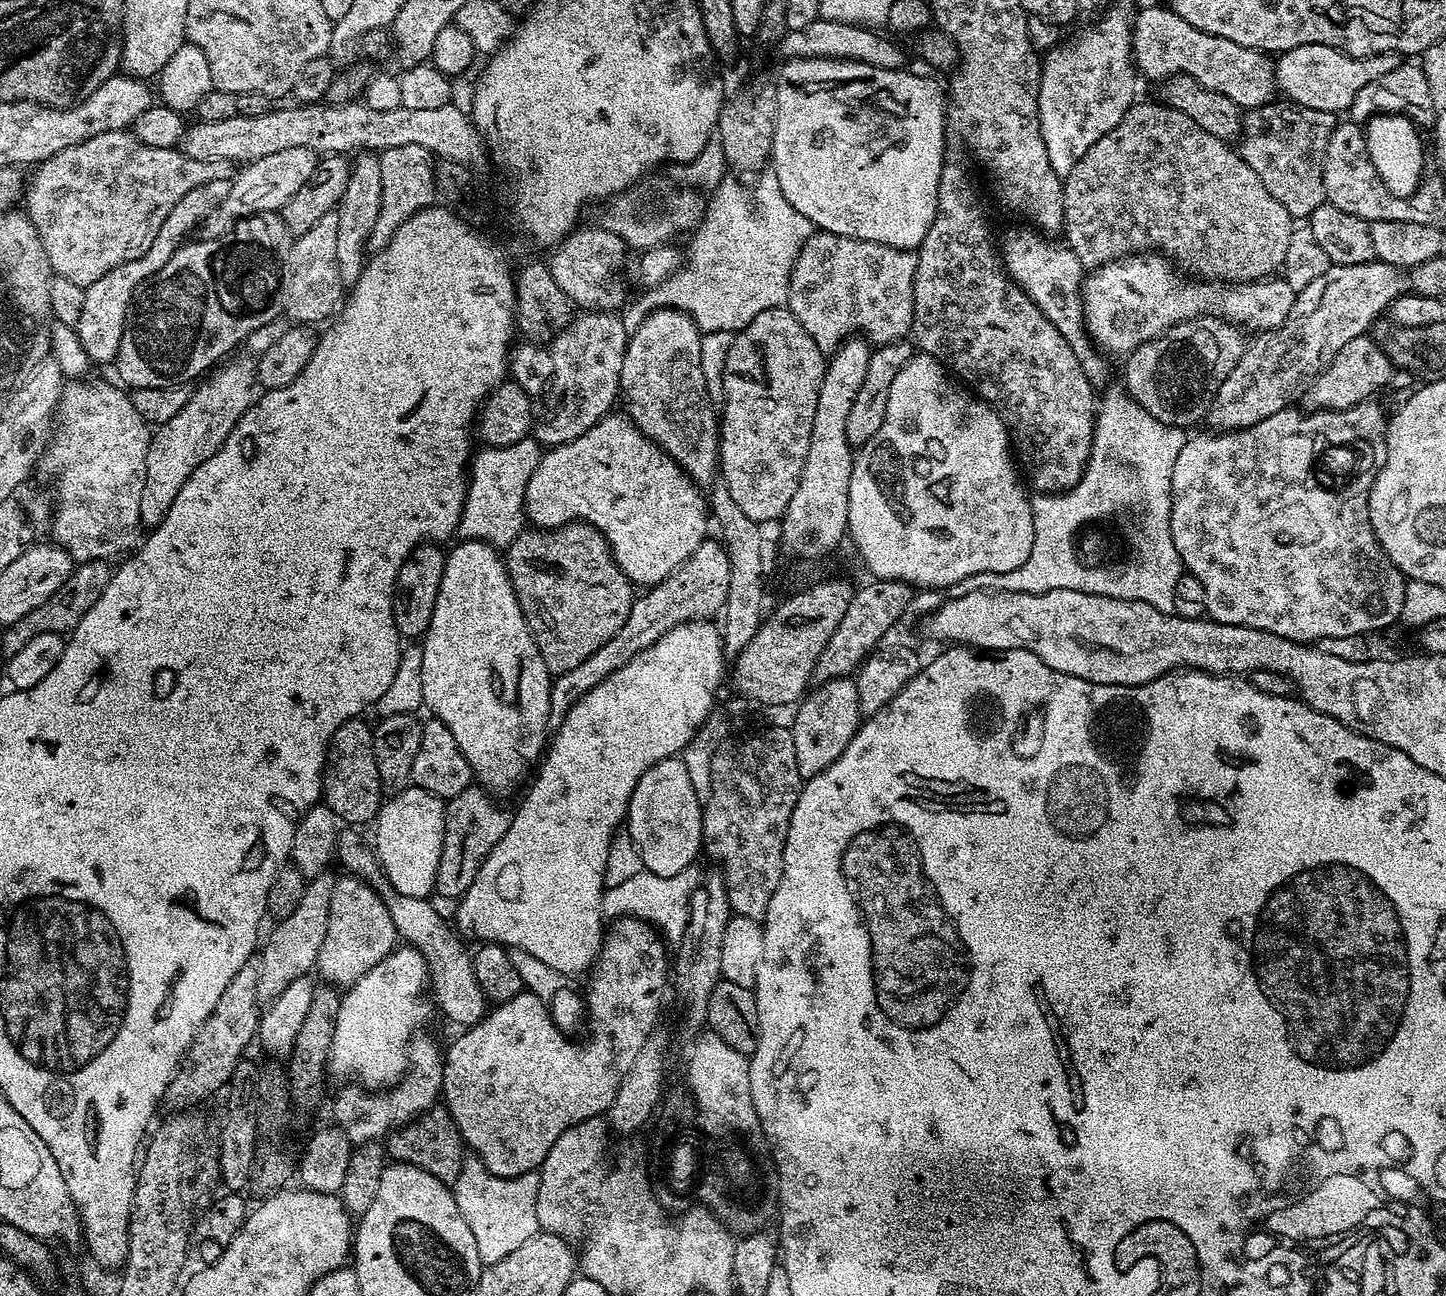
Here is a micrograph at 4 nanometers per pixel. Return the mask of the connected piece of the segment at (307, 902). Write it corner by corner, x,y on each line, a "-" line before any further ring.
331,871
311,877
304,885
302,902
294,909
290,918
279,921
276,929
263,941
258,952
258,1001
273,1000
294,978
309,975
315,969
318,950
322,950
322,938
326,938
326,918
330,916
330,894
334,890
337,877

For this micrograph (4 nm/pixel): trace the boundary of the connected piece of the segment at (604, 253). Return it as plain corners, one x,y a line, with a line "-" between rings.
576,226
568,235
551,249
552,257
546,260
550,274
558,286
565,291
571,303
580,310
620,310
623,309
629,299
628,288
620,277
620,271
624,268
624,252
626,245
618,234
614,234
609,228
597,226
597,228
580,228

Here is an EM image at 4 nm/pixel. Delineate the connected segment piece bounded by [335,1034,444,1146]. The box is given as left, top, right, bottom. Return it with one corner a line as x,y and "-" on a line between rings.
425,1034
413,1035
408,1045
408,1070
399,1084
387,1089
383,1094
373,1094
360,1086
348,1086
340,1092
336,1100
336,1120
353,1145
380,1142
388,1133
407,1124
427,1112
441,1099
444,1087
444,1061
439,1048

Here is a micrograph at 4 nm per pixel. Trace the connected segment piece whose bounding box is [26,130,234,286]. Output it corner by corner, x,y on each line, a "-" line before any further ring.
125,130
123,132
107,132
106,134
98,134
94,138
86,138
86,142
62,150
48,160
43,160
33,172
36,173
30,176
30,183
26,188
26,204
28,200
26,212
27,215
32,217
32,223
36,225
36,229
40,232
46,250
46,258
50,262
52,271
62,278
70,278
70,282
78,282
87,286
98,282
98,278
102,278
102,274
114,270
114,266
122,266
122,262
142,258
142,254
146,254
146,250
150,250
154,238
158,238
158,229
162,226
162,222
166,222
166,214
170,214
170,210
174,210
178,198
190,194
190,190
194,190
194,186
202,186
202,182
229,179
233,175
234,168
227,160
198,162
198,158
190,158
176,148
159,149
155,146
144,145
136,136
132,135
131,131

